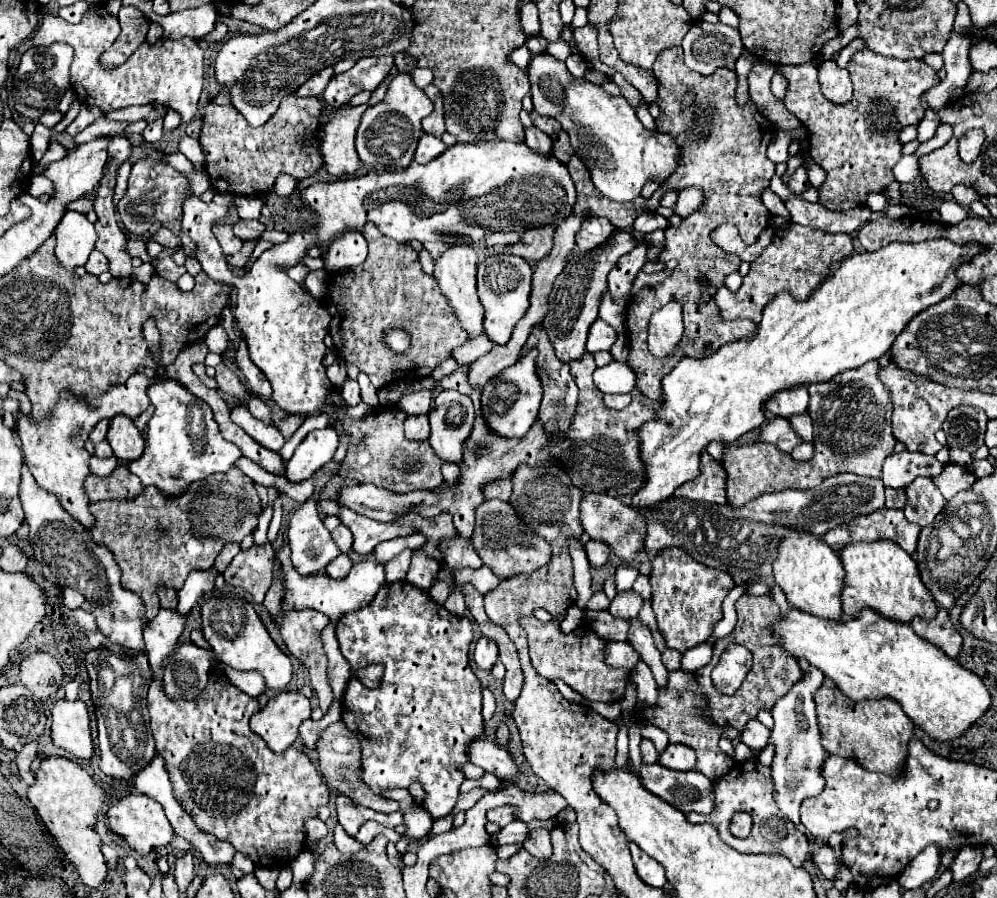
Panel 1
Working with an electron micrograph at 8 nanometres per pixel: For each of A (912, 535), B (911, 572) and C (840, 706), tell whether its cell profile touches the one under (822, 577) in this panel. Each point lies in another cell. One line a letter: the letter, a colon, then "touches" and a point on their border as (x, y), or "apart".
A: touches (828, 544)
B: touches (842, 583)
C: apart

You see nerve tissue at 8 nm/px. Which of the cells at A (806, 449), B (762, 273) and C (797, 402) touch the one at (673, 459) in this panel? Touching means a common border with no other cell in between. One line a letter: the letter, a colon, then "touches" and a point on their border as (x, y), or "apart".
A: apart
B: touches (791, 295)
C: touches (782, 391)

